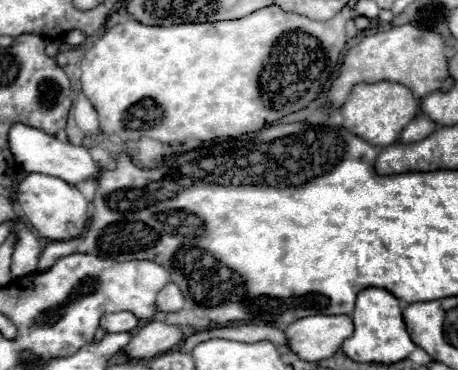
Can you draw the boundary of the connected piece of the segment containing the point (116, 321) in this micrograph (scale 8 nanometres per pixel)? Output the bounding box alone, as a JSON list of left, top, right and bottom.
[100,311,138,333]

